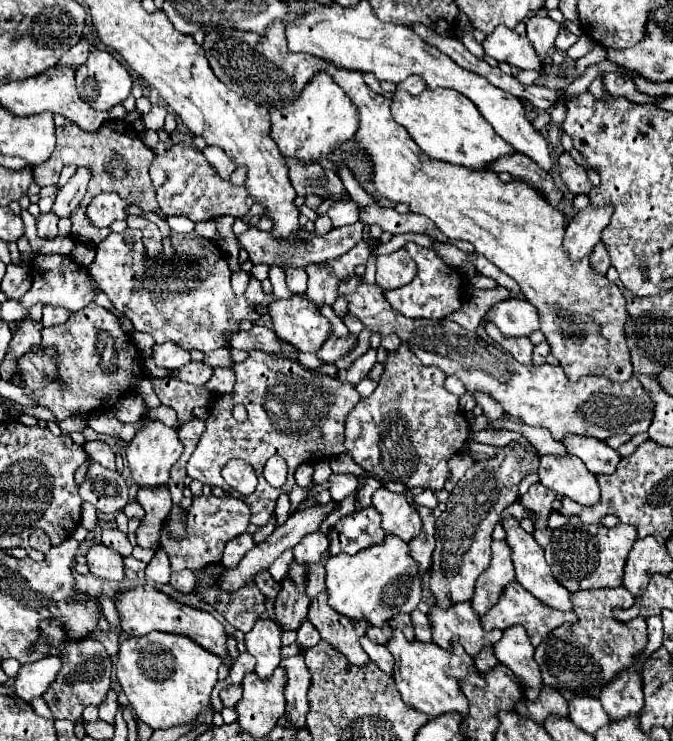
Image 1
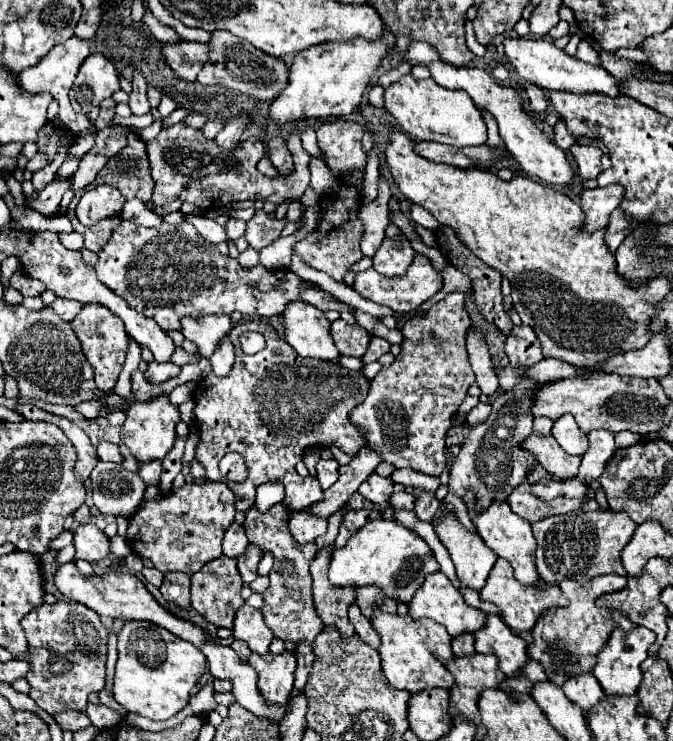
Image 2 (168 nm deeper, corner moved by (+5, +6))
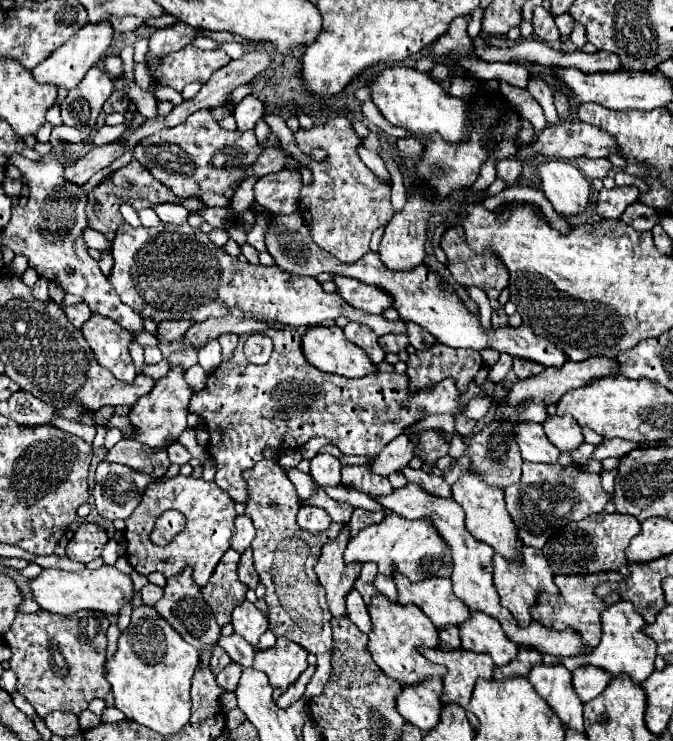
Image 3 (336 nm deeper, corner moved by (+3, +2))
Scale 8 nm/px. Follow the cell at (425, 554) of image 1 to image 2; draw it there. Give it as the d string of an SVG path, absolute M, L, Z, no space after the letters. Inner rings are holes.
M410 486L410 488L406 488L406 490L408 490L410 494L414 494L414 498L416 498L416 508L414 508L416 516L418 516L420 520L424 520L424 522L430 522L430 520L436 516L438 508L440 508L440 500L438 500L432 492L426 492L426 490L422 490L422 488Z

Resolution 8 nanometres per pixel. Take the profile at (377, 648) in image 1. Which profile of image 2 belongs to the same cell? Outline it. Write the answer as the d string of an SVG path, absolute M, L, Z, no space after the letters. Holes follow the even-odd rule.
M354 604L354 606L350 606L350 614L348 614L348 618L350 618L350 622L354 624L356 634L358 634L366 644L370 644L372 648L378 648L378 646L380 646L378 632L372 628L370 620L362 616L362 612L358 610L358 606L356 606L356 604Z

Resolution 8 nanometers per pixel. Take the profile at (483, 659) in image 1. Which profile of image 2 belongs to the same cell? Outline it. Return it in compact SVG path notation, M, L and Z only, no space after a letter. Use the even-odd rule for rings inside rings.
M460 634L458 638L452 638L452 652L454 652L454 656L474 654L474 636L472 634Z

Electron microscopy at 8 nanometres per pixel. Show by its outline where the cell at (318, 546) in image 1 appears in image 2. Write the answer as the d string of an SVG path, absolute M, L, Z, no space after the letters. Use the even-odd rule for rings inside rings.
M294 512L288 522L288 528L290 528L292 536L296 538L296 542L306 544L306 542L314 542L320 534L324 534L326 524L328 524L328 520L314 518L314 514L310 514L310 512Z

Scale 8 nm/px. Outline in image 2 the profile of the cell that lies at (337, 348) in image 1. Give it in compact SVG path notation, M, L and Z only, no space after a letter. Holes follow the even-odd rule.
M342 318L332 322L332 338L344 356L362 356L370 342L370 334L362 326L346 324Z

